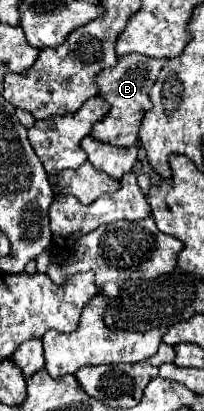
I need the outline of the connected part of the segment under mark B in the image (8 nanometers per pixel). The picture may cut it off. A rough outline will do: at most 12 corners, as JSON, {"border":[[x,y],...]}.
{"border":[[124,55],[96,75],[112,109],[92,137],[130,147],[168,59]]}

